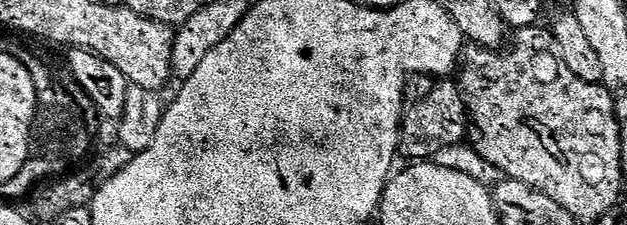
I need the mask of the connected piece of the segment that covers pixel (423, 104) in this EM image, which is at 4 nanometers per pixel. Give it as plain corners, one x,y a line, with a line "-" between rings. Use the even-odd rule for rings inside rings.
438,79
431,85
434,86
402,115
398,147
401,156
410,157
406,159
414,163
433,159
442,146
460,144
467,140
468,110
459,82
454,79

